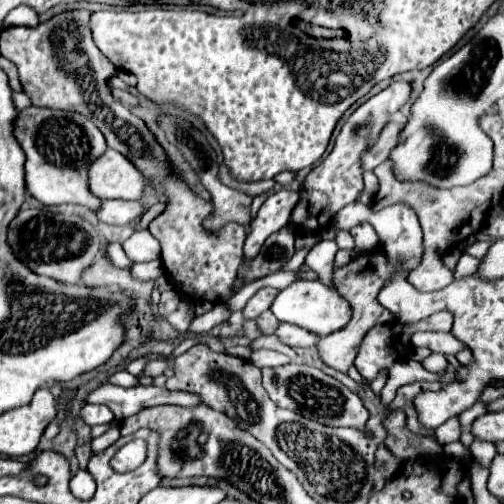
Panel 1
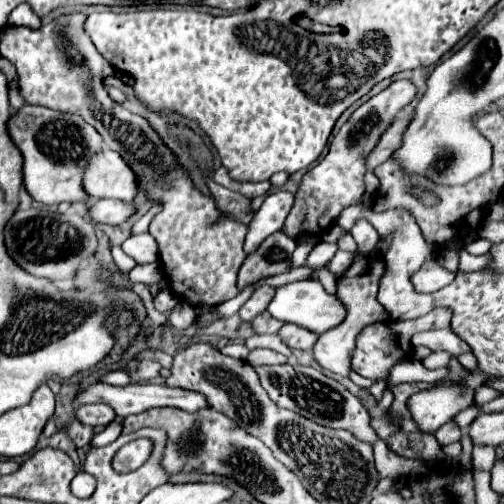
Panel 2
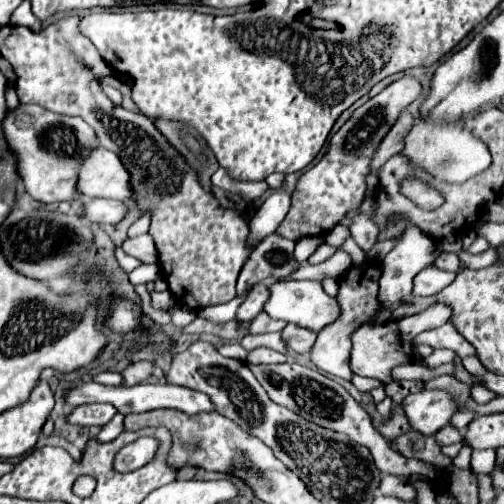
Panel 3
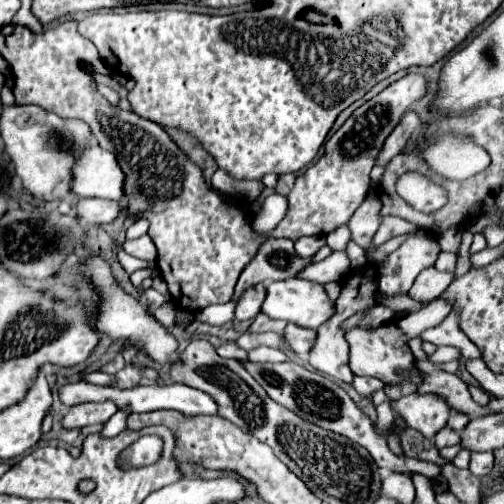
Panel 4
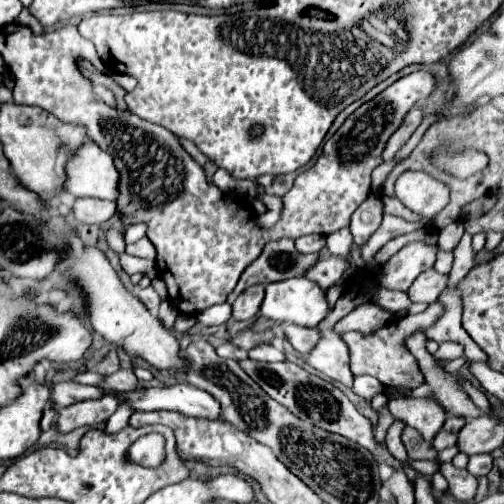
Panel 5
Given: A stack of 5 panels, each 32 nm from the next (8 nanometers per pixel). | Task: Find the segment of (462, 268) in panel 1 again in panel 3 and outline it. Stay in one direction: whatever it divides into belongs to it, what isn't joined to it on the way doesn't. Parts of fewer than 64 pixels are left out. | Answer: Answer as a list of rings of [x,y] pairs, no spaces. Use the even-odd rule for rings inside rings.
[[[490,248],[482,254],[470,254],[470,252],[460,252],[460,264],[466,264],[466,268],[472,268],[472,270],[480,270],[484,266],[490,266],[492,262],[496,262],[496,250]]]

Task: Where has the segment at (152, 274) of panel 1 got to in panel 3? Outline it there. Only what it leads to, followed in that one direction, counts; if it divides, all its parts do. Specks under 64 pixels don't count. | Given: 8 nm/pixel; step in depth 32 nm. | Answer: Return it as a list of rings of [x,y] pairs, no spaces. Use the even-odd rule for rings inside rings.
[[[142,264],[136,270],[132,270],[130,274],[130,282],[136,284],[148,284],[148,282],[156,282],[158,278],[162,278],[162,270],[158,264]]]

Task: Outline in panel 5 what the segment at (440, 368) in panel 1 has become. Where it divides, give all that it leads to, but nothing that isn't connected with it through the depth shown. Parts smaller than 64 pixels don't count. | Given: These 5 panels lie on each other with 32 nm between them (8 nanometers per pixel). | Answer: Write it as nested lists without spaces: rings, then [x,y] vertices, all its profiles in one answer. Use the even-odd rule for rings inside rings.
[[[444,342],[440,344],[440,348],[434,352],[434,360],[454,360],[454,358],[462,358],[464,356],[464,348],[460,344],[454,342]]]

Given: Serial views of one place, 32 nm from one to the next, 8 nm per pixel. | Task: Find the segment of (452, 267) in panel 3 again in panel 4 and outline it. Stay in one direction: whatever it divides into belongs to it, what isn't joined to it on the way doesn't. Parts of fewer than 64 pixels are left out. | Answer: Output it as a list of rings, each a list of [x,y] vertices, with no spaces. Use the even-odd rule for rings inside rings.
[[[440,252],[438,254],[438,262],[436,262],[436,268],[438,270],[444,270],[444,272],[454,272],[456,268],[456,254],[448,254],[448,252]]]

